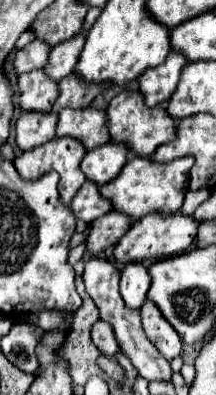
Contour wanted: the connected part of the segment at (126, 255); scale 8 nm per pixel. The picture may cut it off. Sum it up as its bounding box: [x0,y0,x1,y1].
[113,213,199,265]

